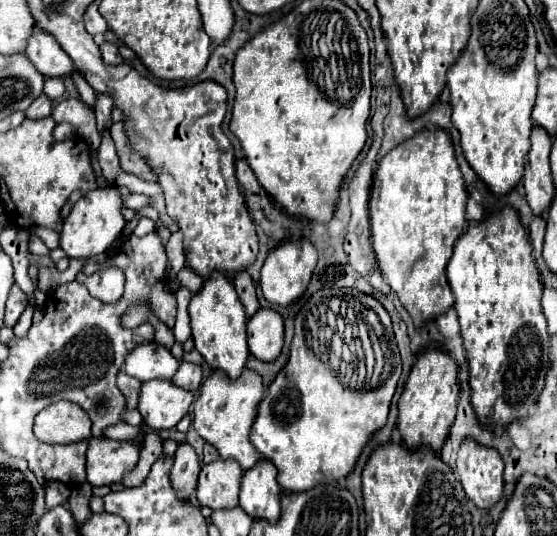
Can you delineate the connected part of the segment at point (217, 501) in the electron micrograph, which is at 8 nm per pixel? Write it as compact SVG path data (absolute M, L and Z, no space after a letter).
M217 459L201 467L199 485L195 497L201 505L211 509L237 507L237 493L241 485L243 469L235 459Z

